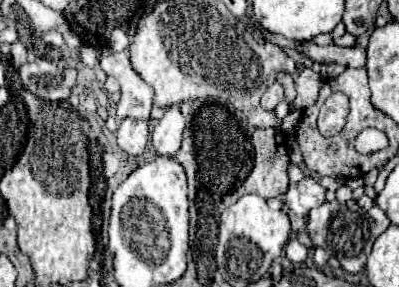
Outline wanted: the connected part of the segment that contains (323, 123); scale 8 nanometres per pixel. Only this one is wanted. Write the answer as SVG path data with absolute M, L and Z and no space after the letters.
M340 92L333 93L319 110L317 119L319 132L327 138L339 134L345 126L347 114L349 114L349 98Z

